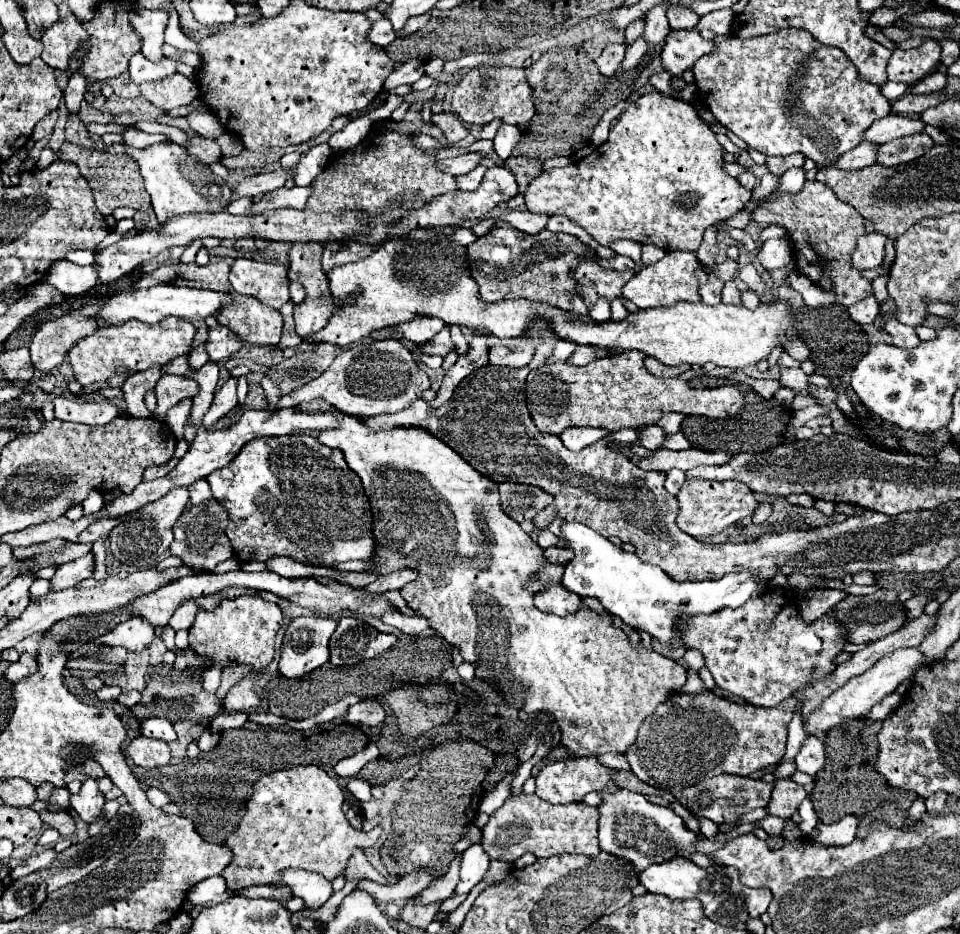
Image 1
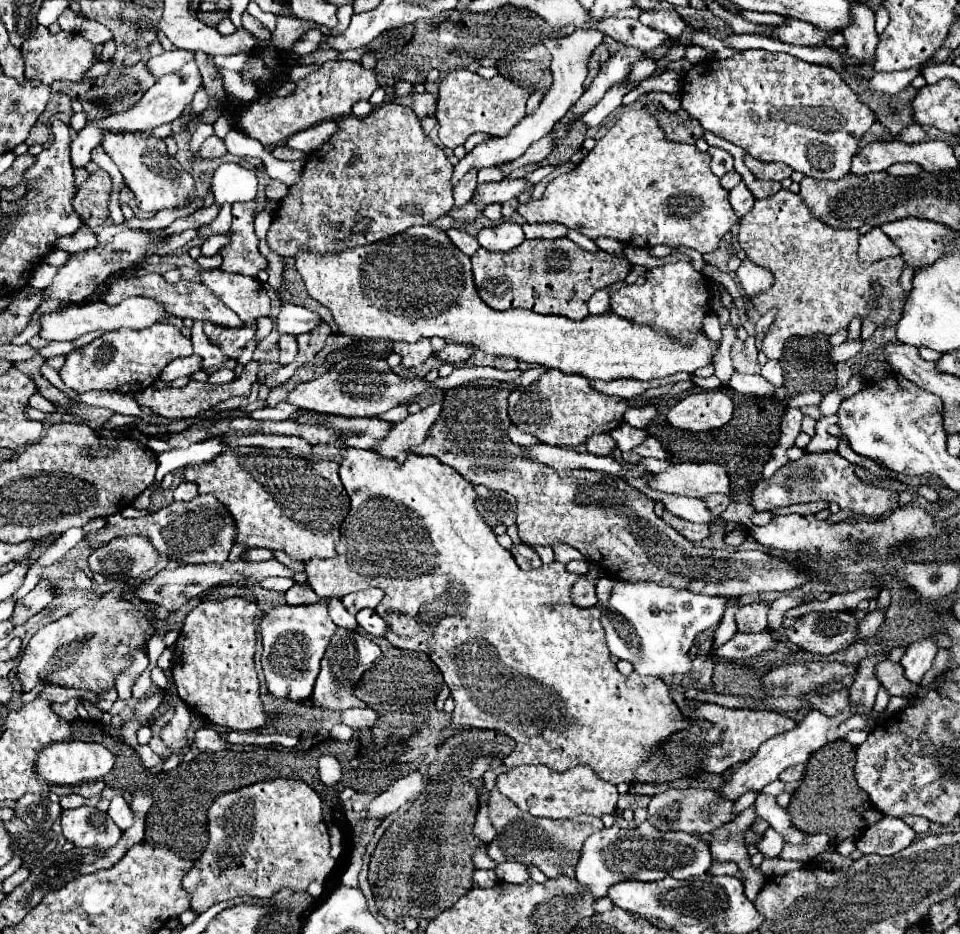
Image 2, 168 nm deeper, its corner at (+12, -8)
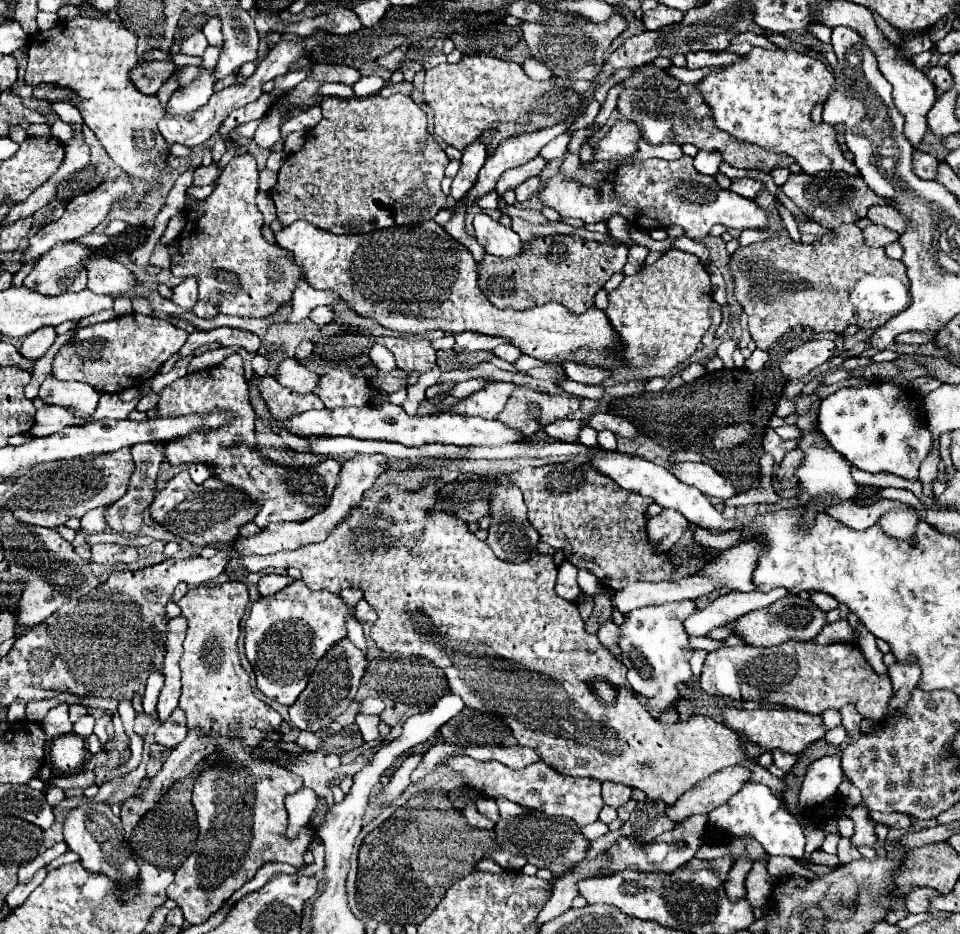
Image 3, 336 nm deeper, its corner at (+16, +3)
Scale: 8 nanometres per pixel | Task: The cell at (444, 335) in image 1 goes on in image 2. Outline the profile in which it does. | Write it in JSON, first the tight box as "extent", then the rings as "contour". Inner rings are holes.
{"extent":[436,344,472,364],"contour":[[[446,344],[444,350],[436,352],[436,358],[438,358],[440,362],[454,362],[454,364],[456,364],[456,362],[464,362],[470,354],[472,354],[472,350],[466,348],[466,346],[460,346],[460,344]]]}

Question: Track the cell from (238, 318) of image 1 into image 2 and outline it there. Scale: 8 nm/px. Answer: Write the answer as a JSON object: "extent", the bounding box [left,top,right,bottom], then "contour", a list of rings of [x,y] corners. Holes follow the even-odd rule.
{"extent":[104,274,244,328],"contour":[[[146,274],[142,278],[118,278],[112,282],[110,292],[104,296],[104,302],[108,304],[120,304],[122,300],[130,298],[130,296],[146,296],[146,298],[154,298],[160,300],[166,310],[178,318],[192,318],[192,320],[200,320],[200,322],[212,322],[216,326],[226,326],[226,328],[242,328],[244,322],[230,310],[226,308],[206,284],[200,282],[190,282],[190,280],[180,280],[176,284],[170,284],[164,280],[164,276],[160,274]]]}

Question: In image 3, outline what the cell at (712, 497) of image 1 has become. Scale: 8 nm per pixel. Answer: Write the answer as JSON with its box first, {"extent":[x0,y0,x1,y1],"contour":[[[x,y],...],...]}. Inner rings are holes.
{"extent":[648,509,686,553],"contour":[[[662,509],[662,513],[648,523],[648,539],[652,541],[656,553],[666,553],[682,537],[686,523],[684,515],[672,509]]]}

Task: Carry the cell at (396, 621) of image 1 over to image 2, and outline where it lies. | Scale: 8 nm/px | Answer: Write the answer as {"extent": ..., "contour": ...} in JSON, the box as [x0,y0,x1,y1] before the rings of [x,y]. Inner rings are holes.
{"extent":[356,608,388,638],"contour":[[[366,608],[366,610],[360,610],[356,614],[356,620],[358,620],[358,626],[362,626],[362,630],[370,636],[380,636],[384,638],[384,632],[388,632],[388,626],[384,624],[384,618],[378,616],[372,608]]]}

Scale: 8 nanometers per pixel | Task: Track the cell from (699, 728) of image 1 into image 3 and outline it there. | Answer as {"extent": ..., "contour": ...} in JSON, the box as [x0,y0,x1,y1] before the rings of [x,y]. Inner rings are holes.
{"extent":[720,707,826,755],"contour":[[[720,707],[724,725],[734,729],[736,733],[742,733],[748,741],[764,745],[766,749],[782,749],[786,753],[798,755],[802,749],[806,749],[810,743],[822,739],[826,735],[826,727],[822,723],[820,715],[808,715],[794,709],[736,709],[736,707]]]}

